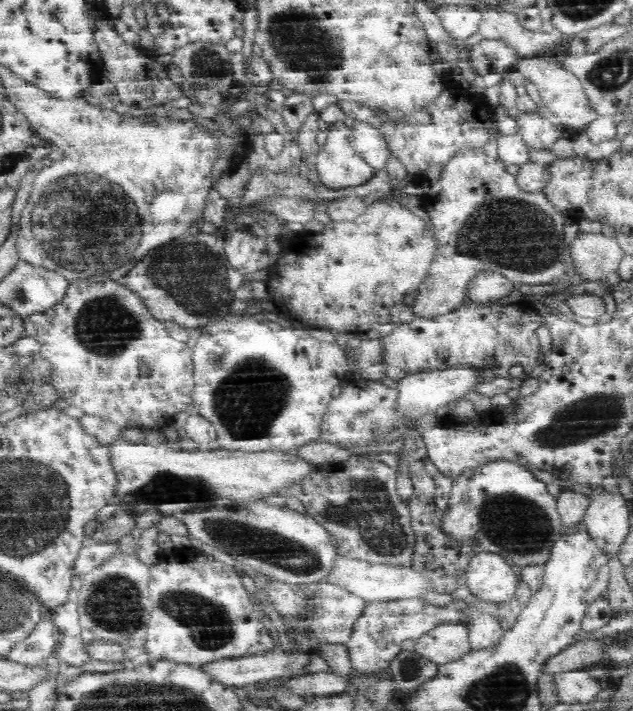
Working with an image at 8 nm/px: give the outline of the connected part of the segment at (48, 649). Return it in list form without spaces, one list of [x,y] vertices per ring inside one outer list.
[[[44,610],[43,619],[35,626],[35,631],[24,640],[14,644],[4,658],[30,667],[38,667],[57,651],[59,637],[50,611]]]

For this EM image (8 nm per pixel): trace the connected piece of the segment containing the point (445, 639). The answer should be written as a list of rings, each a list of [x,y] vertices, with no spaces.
[[[465,622],[435,626],[431,632],[414,640],[411,646],[414,652],[437,666],[459,660],[471,652]]]

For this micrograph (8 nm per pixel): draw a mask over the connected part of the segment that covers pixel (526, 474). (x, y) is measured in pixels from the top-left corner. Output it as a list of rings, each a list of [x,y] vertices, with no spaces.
[[[498,458],[484,460],[482,464],[465,469],[453,481],[449,509],[442,517],[441,527],[446,534],[465,545],[468,538],[475,538],[481,550],[503,556],[519,573],[524,566],[545,564],[563,526],[560,513],[557,511],[556,486],[551,480],[538,475],[533,469],[518,461]]]

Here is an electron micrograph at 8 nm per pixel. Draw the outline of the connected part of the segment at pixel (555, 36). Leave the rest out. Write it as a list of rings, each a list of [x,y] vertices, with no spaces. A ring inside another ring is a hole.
[[[506,10],[484,11],[481,13],[482,20],[479,22],[478,38],[506,40],[516,49],[520,57],[552,57],[565,54],[569,38],[556,28],[547,27],[540,30],[528,30],[520,24],[517,13]]]

